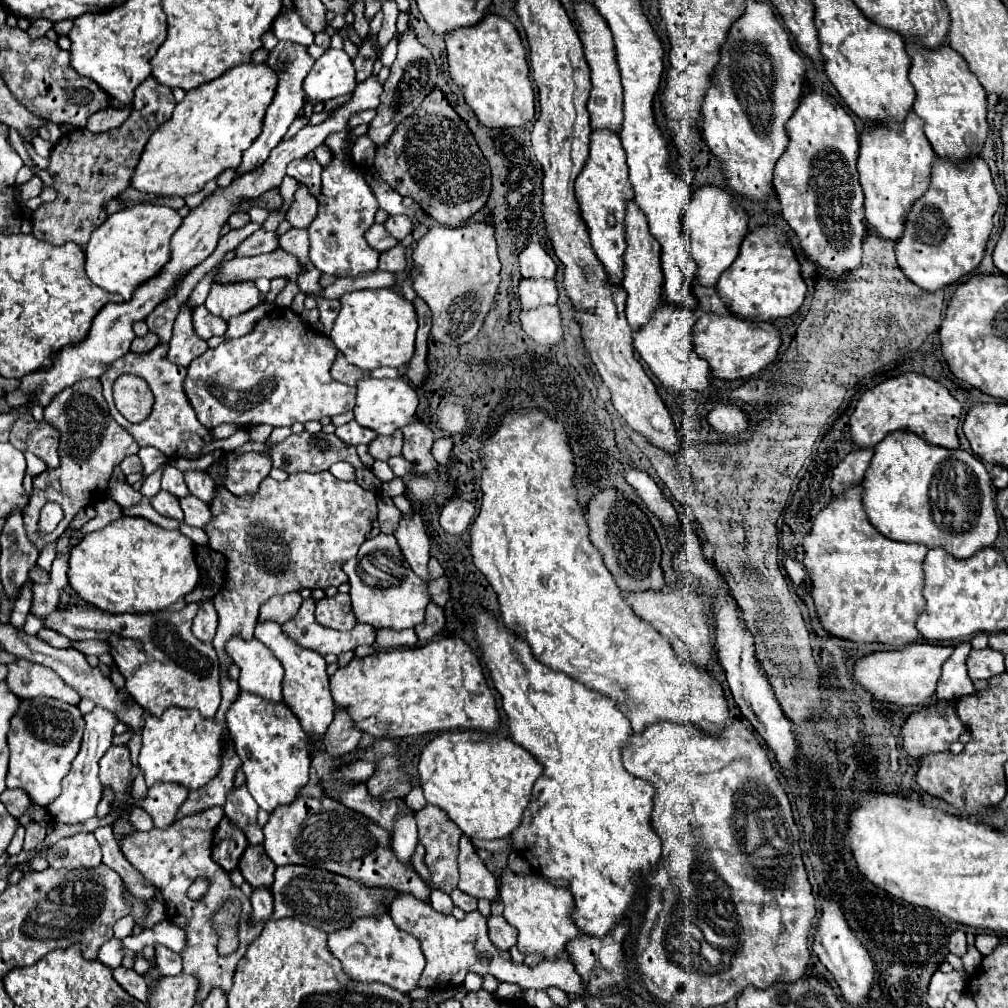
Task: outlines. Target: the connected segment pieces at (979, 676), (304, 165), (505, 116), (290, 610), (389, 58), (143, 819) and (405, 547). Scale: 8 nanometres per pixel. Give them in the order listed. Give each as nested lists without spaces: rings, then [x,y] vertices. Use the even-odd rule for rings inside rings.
[[[985,648],[985,650],[971,650],[969,658],[967,658],[967,672],[971,680],[989,680],[997,674],[1005,672],[1005,664],[1003,664],[1003,654],[999,654],[997,650]]]
[[[301,158],[295,162],[289,162],[287,176],[295,178],[299,184],[307,186],[313,196],[319,196],[319,184],[321,184],[321,164],[315,158]]]
[[[487,14],[477,26],[459,28],[445,34],[447,62],[453,82],[465,96],[465,102],[487,128],[525,126],[535,114],[535,96],[529,80],[529,66],[519,32],[511,22]]]
[[[297,592],[269,598],[259,610],[259,620],[275,620],[275,622],[283,624],[283,622],[291,620],[299,612],[301,602],[303,602],[303,598]]]
[[[397,33],[396,35],[389,40],[389,44],[383,48],[383,52],[381,52],[381,62],[383,62],[383,66],[391,66],[393,64],[393,60],[395,60],[395,56],[397,56]]]
[[[133,806],[133,808],[131,808],[127,820],[129,820],[131,826],[135,826],[135,830],[139,830],[139,832],[143,832],[143,830],[151,830],[151,828],[153,828],[151,816],[149,816],[143,808],[139,808],[139,806]]]
[[[413,510],[411,516],[401,514],[401,522],[399,522],[397,530],[393,532],[393,536],[397,538],[397,544],[399,544],[405,560],[409,562],[411,570],[415,570],[417,576],[427,580],[427,562],[431,558],[429,536],[423,528],[419,512]]]

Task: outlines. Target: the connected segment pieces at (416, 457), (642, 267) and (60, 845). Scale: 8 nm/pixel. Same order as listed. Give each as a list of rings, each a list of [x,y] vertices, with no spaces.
[[[417,418],[407,424],[403,430],[403,456],[413,462],[413,474],[427,474],[439,468],[435,464],[435,458],[431,454],[431,444],[433,444],[433,432],[419,422]]]
[[[631,200],[627,204],[627,214],[625,214],[625,238],[627,238],[627,250],[623,254],[623,288],[627,290],[627,322],[631,324],[633,330],[639,330],[649,318],[655,306],[661,302],[661,292],[663,292],[663,274],[661,274],[661,246],[659,242],[649,234],[649,224],[641,208]]]
[[[79,832],[75,836],[61,838],[53,846],[49,846],[45,860],[51,868],[67,868],[67,870],[95,868],[101,864],[101,848],[93,832]]]

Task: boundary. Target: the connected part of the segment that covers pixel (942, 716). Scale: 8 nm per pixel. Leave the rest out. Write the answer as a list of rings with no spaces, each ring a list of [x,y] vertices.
[[[949,700],[945,712],[939,712],[937,702],[911,712],[901,728],[901,738],[907,756],[919,760],[927,754],[949,750],[967,730],[967,724],[957,714],[957,702]]]

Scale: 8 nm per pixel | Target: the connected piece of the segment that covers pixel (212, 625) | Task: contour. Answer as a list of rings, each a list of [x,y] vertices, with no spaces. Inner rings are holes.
[[[203,602],[197,616],[193,618],[193,636],[203,640],[203,642],[211,642],[217,630],[217,612],[213,602]]]

